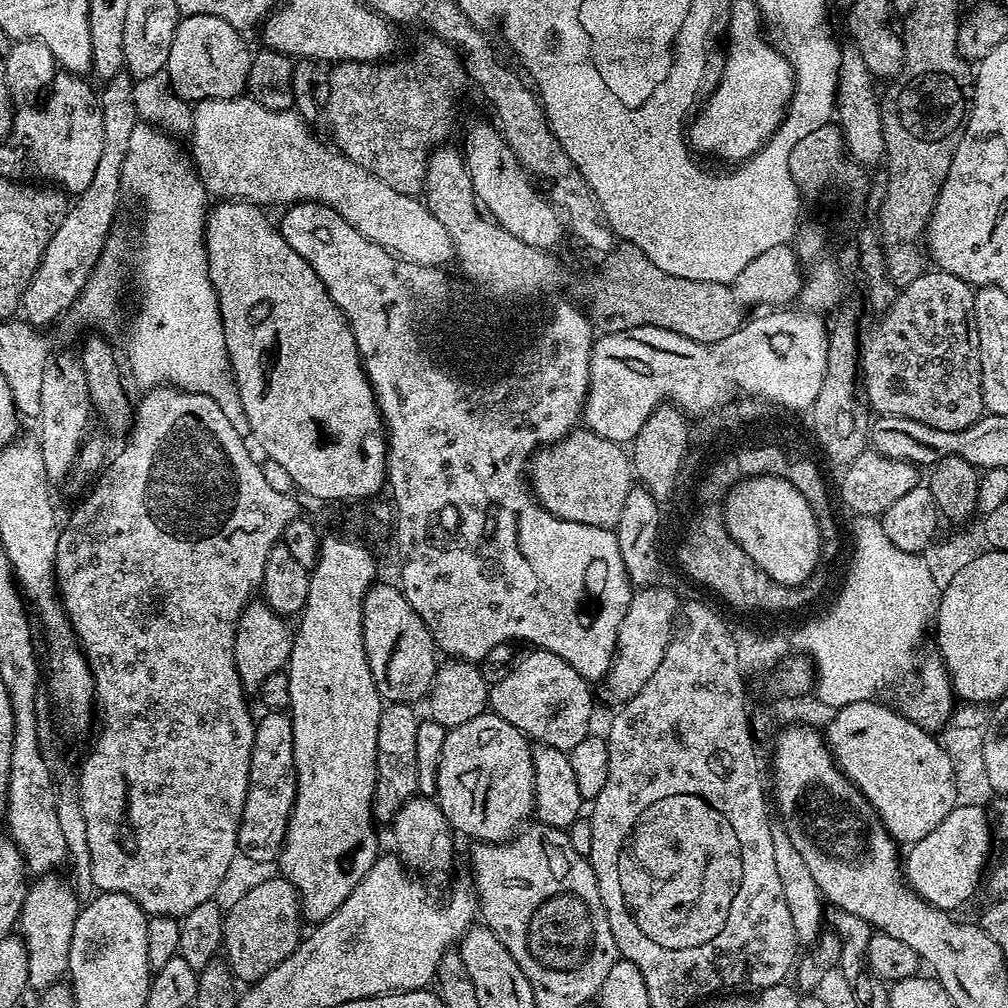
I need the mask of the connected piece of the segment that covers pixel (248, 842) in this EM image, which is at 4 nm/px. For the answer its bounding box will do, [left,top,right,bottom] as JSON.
[236,710,296,864]

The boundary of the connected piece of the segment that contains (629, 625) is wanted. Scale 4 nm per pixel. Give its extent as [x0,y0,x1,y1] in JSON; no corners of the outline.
[602,587,678,706]

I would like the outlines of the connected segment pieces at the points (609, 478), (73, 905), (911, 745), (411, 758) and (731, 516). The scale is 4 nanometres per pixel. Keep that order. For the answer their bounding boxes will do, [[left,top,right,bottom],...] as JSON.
[[530,430,633,529],[18,875,82,993],[826,698,956,846],[372,703,421,822],[723,475,821,588]]

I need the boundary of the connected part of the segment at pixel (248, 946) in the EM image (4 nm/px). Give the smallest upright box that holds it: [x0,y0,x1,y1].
[223,874,302,985]

